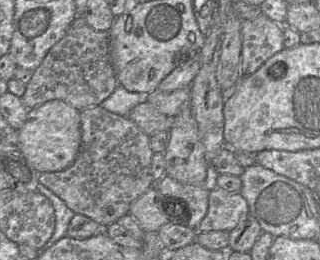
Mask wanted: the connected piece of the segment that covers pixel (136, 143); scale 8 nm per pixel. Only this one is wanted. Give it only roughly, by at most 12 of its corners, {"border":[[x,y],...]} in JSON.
{"border":[[80,111],[74,162],[38,181],[101,228],[154,186],[150,136]]}

